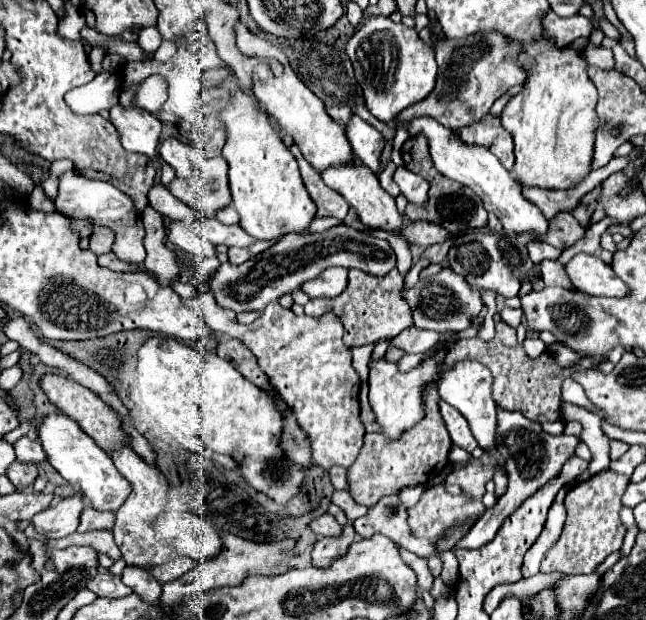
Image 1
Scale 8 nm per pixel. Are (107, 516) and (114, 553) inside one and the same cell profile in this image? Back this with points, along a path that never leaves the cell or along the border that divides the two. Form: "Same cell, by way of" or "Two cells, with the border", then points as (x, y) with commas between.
Two cells, with the border (78, 532), (85, 534), (89, 531), (112, 531)

